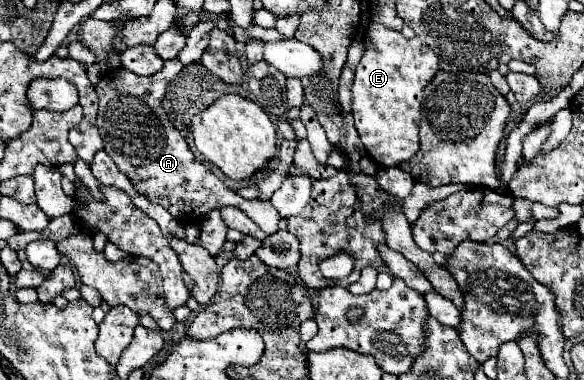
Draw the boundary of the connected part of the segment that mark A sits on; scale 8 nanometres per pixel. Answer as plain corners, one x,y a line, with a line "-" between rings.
169,59
159,73
149,77
139,77
123,67
109,69
101,77
101,81
95,85
95,91
99,95
97,127
105,153
109,153
117,167
135,183
137,191
145,193
151,201
155,195
161,195
159,203
175,218
188,217
191,223
198,223
209,213
209,209
231,205
247,213
247,217
251,217
267,235
275,233
281,219
277,209
269,201
249,201
225,187
223,181
215,177
209,167
205,167
205,163
195,159
187,141
173,127
169,117
159,113
167,83
171,83
181,73
181,69
183,63
179,59

